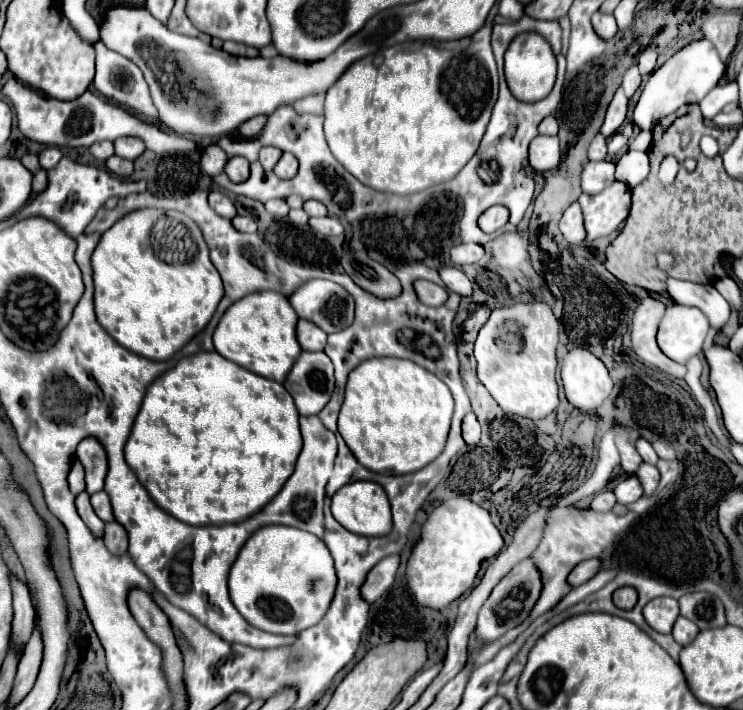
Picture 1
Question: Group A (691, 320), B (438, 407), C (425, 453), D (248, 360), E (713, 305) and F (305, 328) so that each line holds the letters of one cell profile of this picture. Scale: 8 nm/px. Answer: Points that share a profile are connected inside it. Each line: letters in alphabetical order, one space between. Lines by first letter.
A
B C
D
E
F

